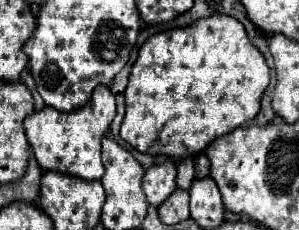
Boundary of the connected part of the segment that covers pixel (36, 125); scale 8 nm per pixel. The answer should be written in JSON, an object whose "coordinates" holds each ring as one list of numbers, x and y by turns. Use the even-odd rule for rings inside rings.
{"coordinates":[[98,85,92,93,92,99,78,111,60,113,54,107,44,107,42,111,26,117,24,133,28,137,36,161,44,171,58,171,86,181,96,181,104,173,104,165,100,159,100,139,106,135,114,115,116,115,114,95,106,85]]}

